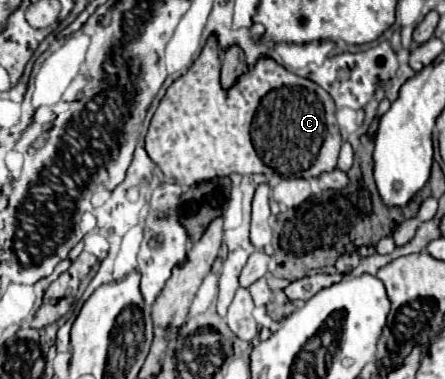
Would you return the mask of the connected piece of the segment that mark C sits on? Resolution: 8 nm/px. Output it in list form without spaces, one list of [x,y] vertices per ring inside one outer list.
[[[210,36],[190,70],[170,84],[152,116],[146,134],[148,156],[158,164],[166,178],[172,178],[182,188],[188,188],[202,180],[230,176],[234,172],[242,176],[276,172],[284,178],[316,178],[322,172],[336,168],[342,138],[334,118],[334,102],[324,88],[308,78],[288,72],[276,60],[262,56],[246,74],[236,80],[232,88],[226,90],[220,84],[218,54],[220,44],[216,36]]]

